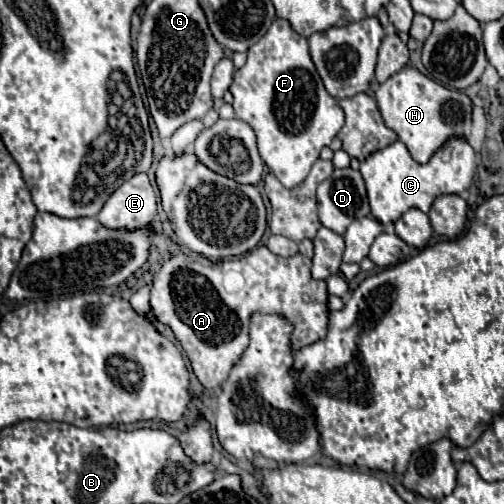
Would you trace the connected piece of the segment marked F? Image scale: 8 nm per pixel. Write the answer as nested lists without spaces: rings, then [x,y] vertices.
[[[275,19],[273,25],[269,27],[269,33],[265,33],[261,41],[249,47],[247,63],[235,71],[231,93],[235,97],[233,101],[235,117],[251,125],[251,129],[257,135],[261,159],[287,189],[299,185],[307,177],[311,165],[319,159],[319,151],[331,143],[331,139],[339,133],[345,121],[343,109],[337,105],[337,99],[325,91],[323,81],[309,57],[307,39],[295,33],[285,19]]]

